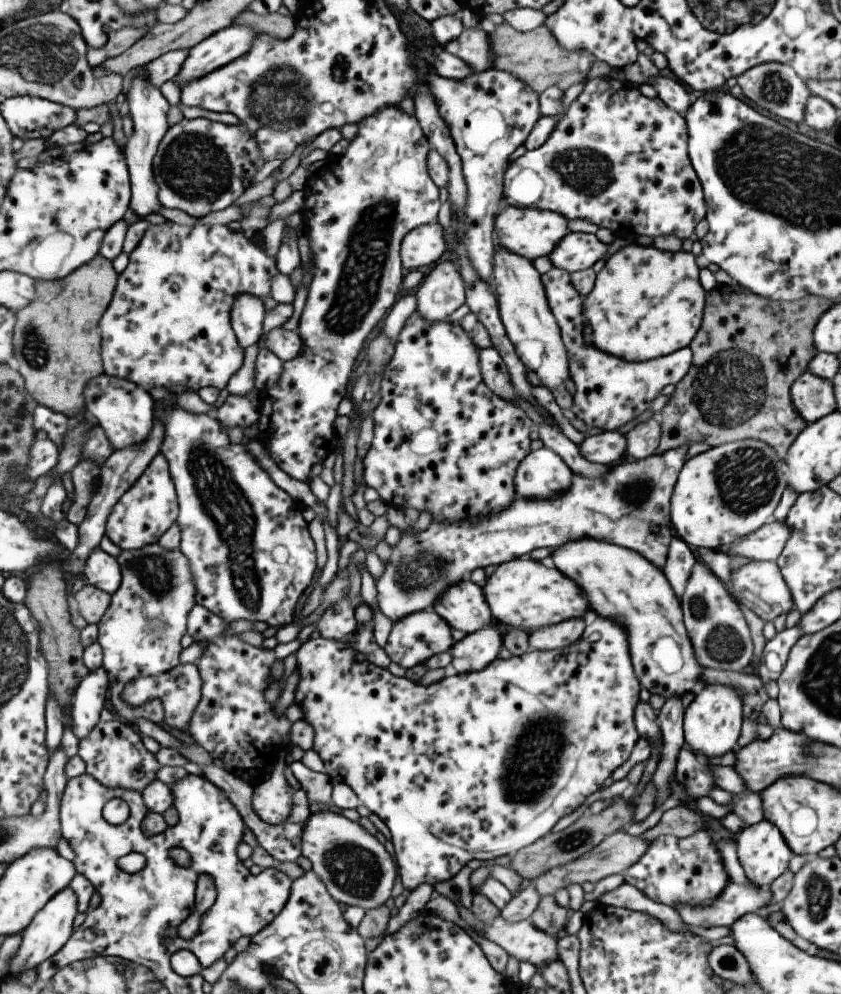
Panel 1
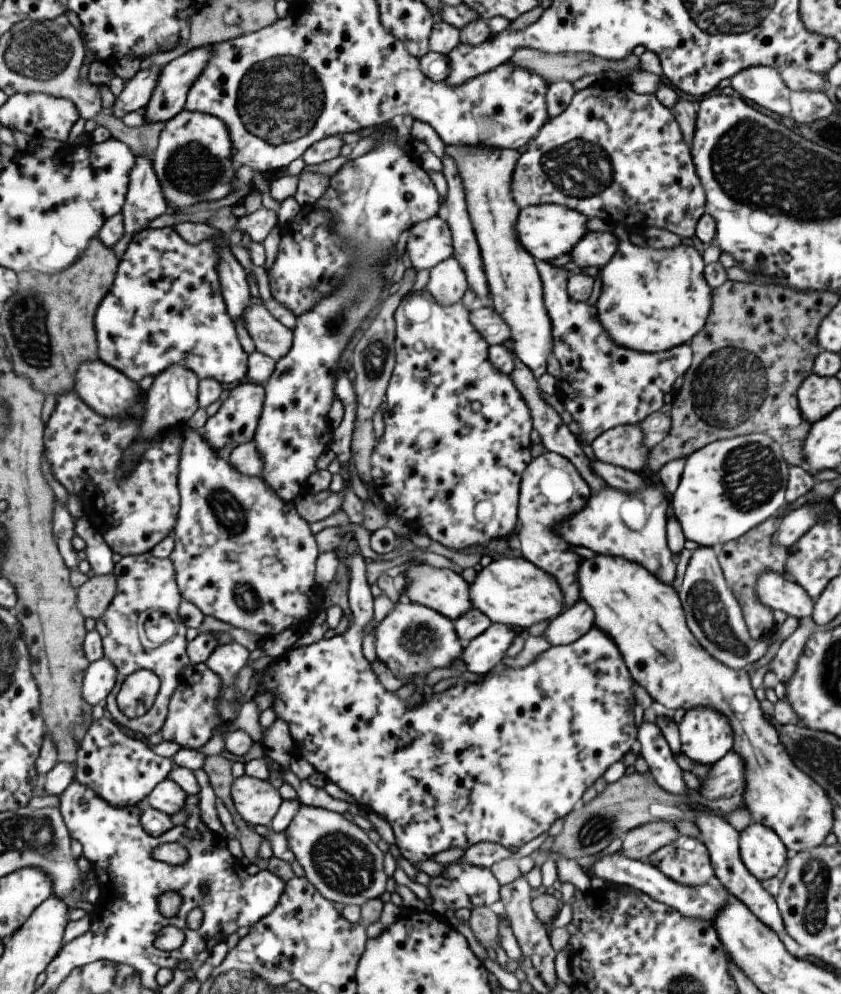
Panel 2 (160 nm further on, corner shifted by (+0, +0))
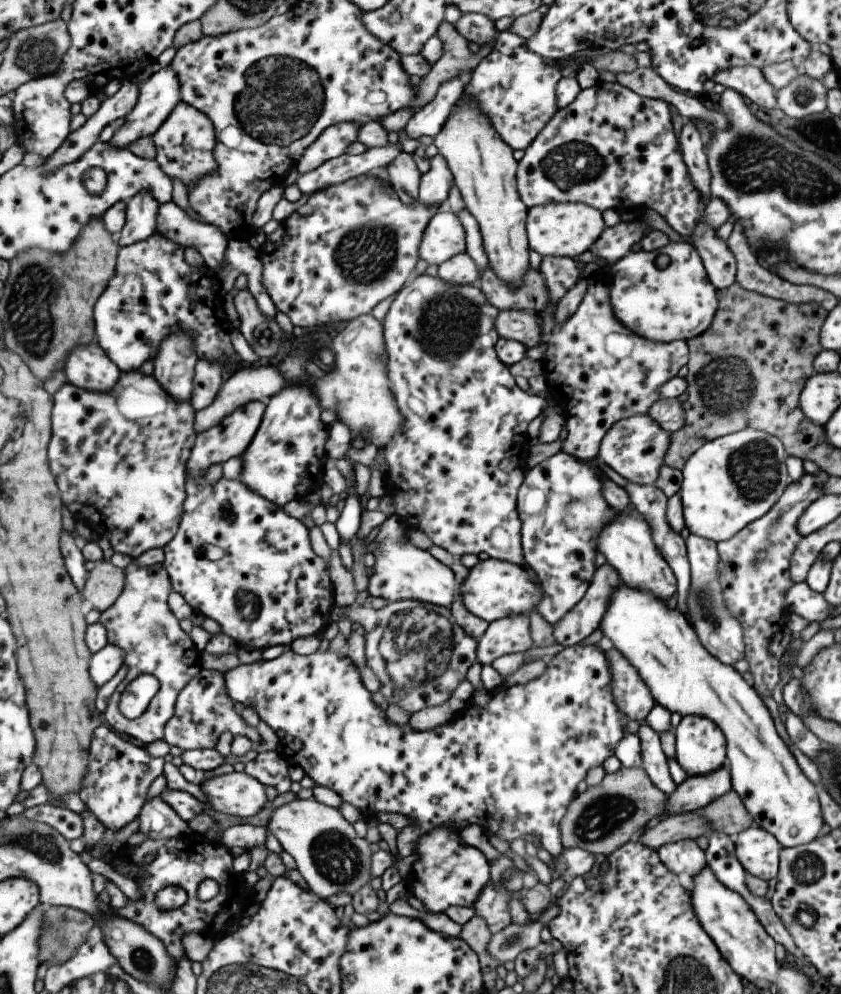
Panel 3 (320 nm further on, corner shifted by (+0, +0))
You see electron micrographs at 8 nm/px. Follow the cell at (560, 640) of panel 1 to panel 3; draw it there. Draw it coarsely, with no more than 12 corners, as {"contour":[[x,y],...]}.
{"contour":[[596,567],[581,600],[552,626],[574,646],[598,628],[619,584]]}

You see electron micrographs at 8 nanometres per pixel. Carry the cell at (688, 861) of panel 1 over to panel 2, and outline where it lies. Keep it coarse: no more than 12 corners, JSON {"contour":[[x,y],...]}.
{"contour":[[679,835],[645,862],[690,887],[714,876],[706,846]]}

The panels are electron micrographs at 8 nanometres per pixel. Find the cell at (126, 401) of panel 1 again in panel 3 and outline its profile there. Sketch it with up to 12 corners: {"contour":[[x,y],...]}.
{"contour":[[97,341],[75,347],[69,382],[111,391],[121,376]]}

